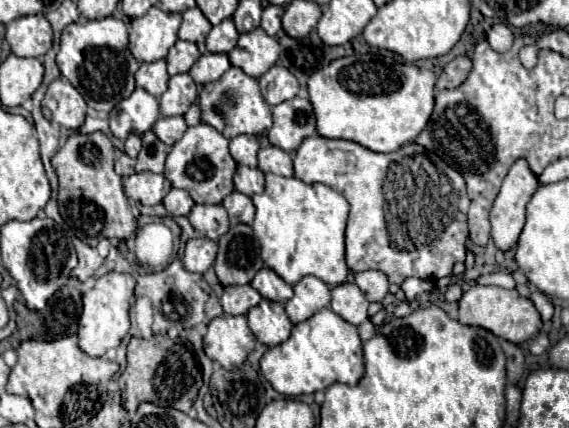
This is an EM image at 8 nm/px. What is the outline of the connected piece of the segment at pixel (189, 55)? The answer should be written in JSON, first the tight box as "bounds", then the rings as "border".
{"bounds":[167,41,201,75],"border":[[[177,41],[167,55],[167,65],[169,65],[169,75],[179,75],[179,73],[187,73],[193,63],[201,57],[199,49],[195,43],[189,41]]]}

